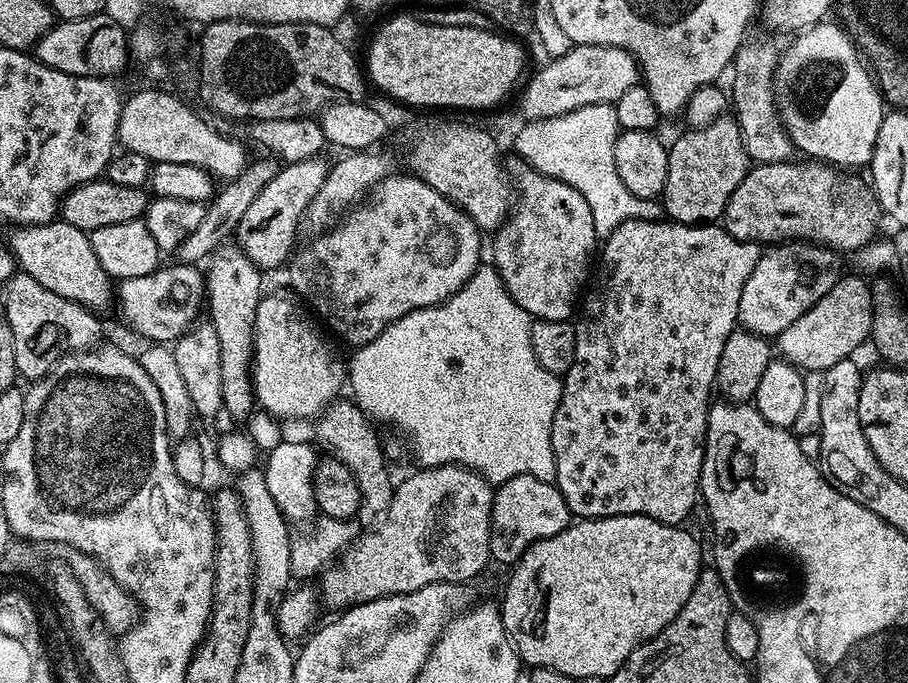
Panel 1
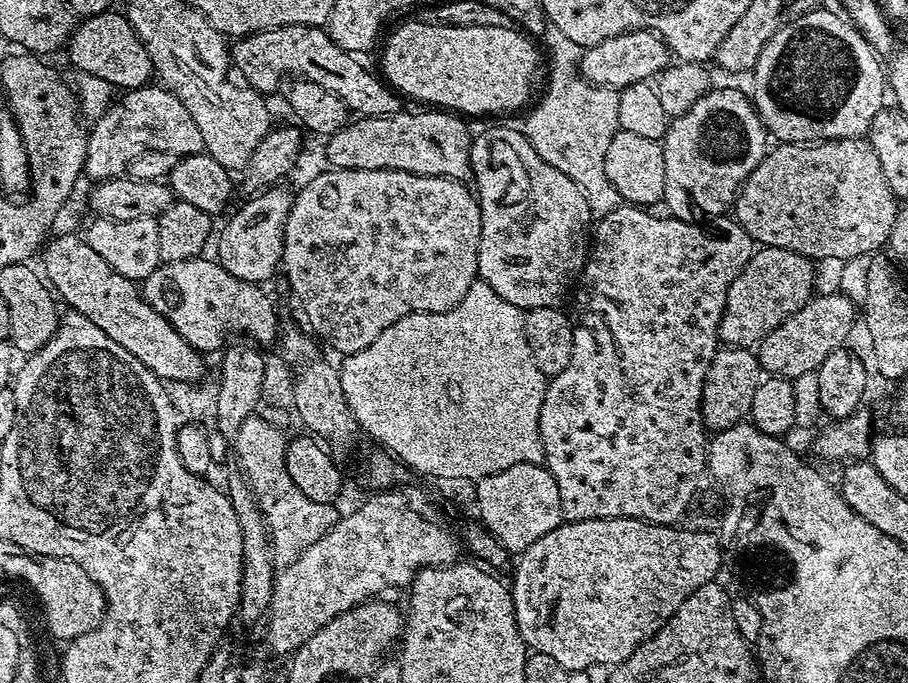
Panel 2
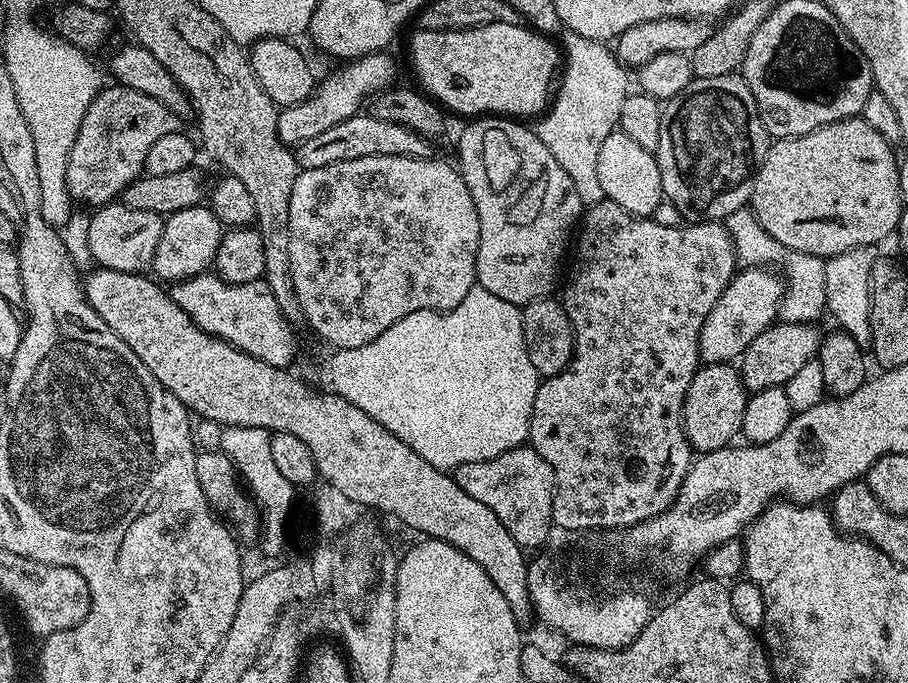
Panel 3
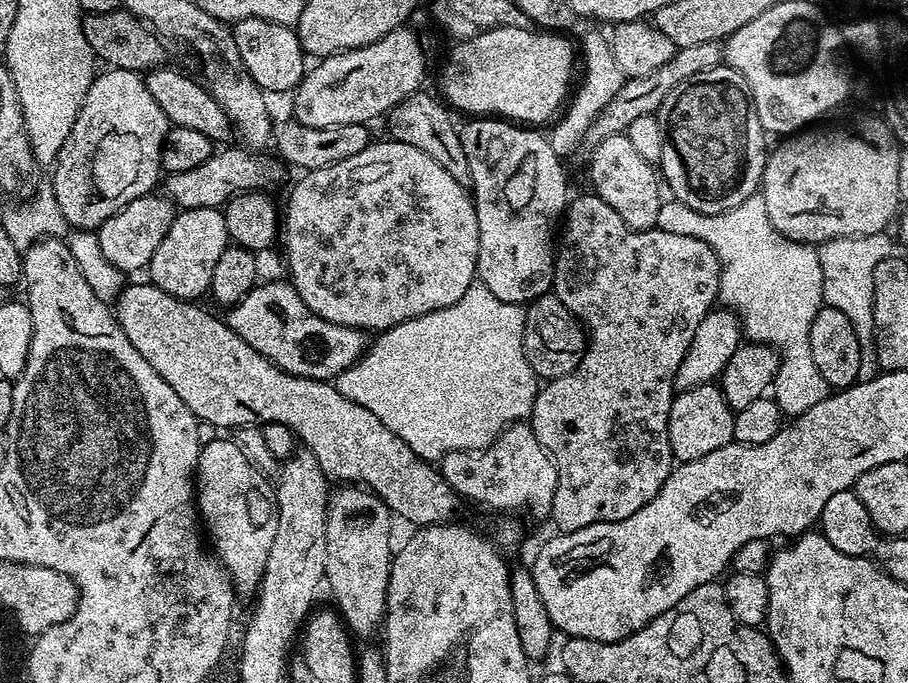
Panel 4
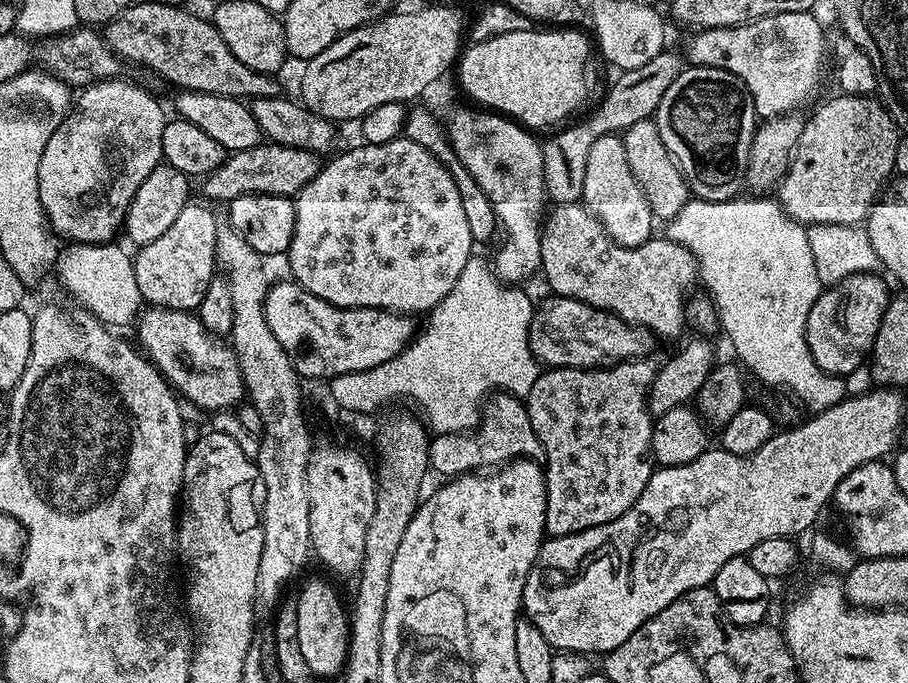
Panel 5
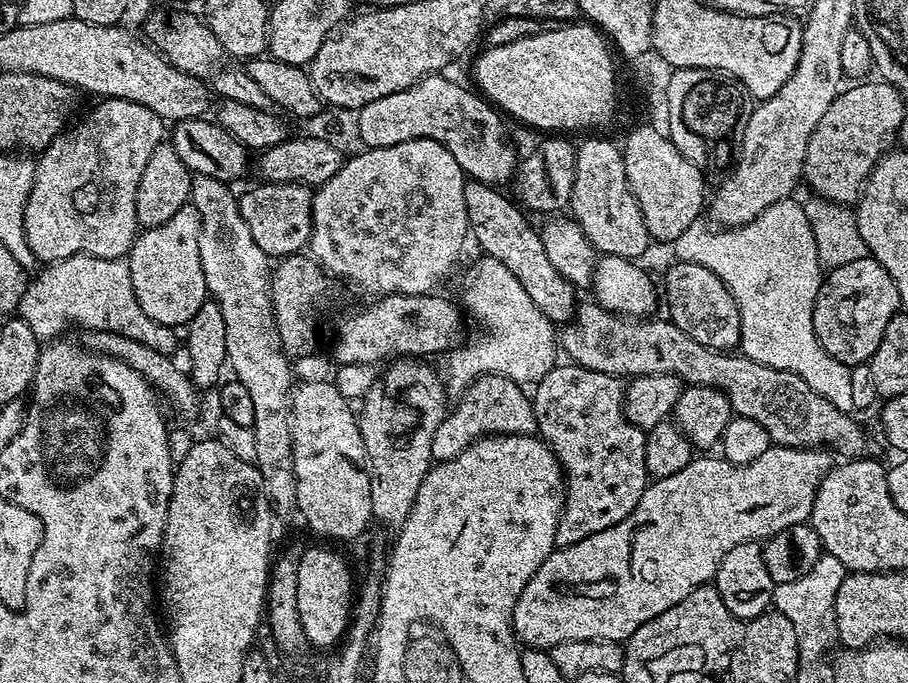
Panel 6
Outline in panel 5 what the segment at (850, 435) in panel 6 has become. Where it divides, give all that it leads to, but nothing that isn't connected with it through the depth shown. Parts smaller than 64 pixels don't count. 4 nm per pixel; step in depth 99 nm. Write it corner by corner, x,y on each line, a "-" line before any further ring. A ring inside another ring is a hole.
549,295
549,300
544,300
535,305
528,331
528,345
533,356
541,365
549,369
554,368
603,368
609,364
621,364
627,360
642,360
653,355
657,337
651,330
643,328
641,324
628,324
622,317
614,312
607,312
601,308
590,306
586,302
578,302
574,298

